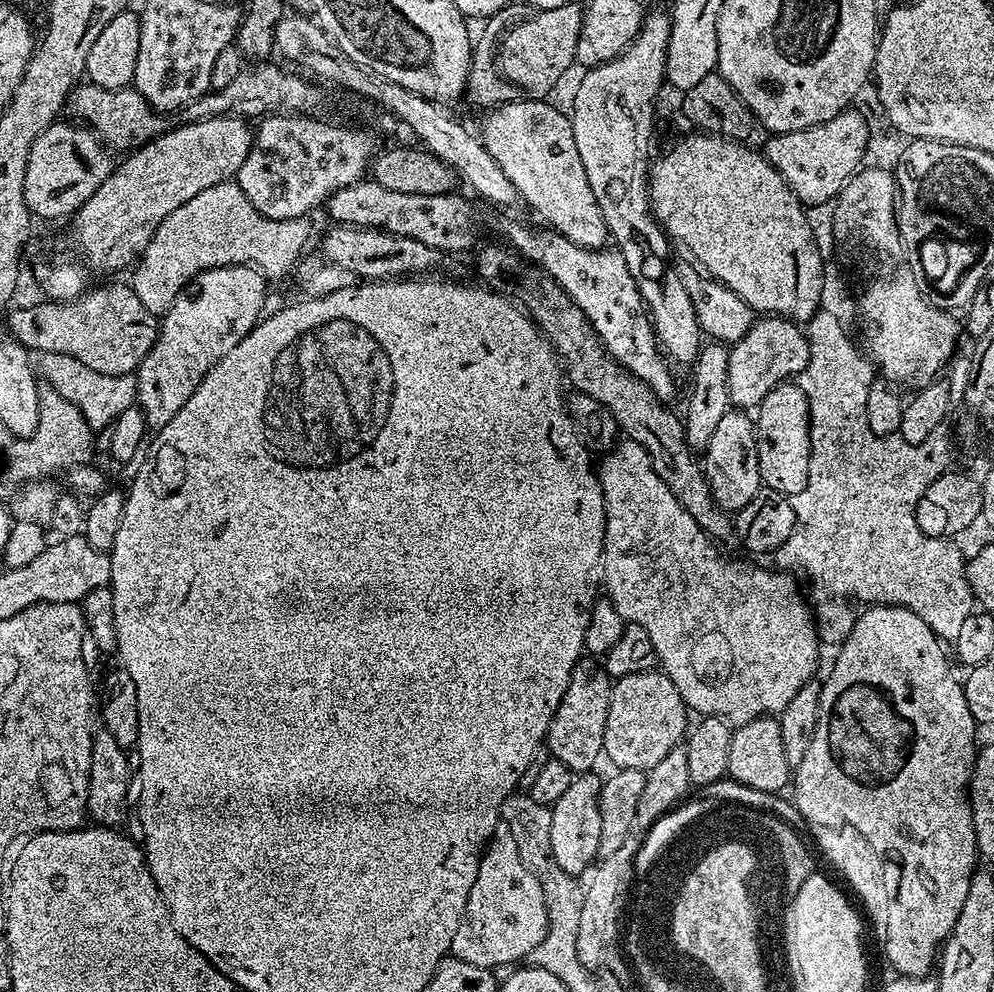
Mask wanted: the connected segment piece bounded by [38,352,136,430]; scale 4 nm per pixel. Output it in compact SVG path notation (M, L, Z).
M53 352L41 355L38 368L51 387L57 388L61 394L72 403L77 404L80 413L93 430L111 429L112 423L122 414L122 410L130 410L136 404L136 378L131 372L126 374L98 374L98 370L90 370L82 366L78 358L70 358L70 354L54 354Z

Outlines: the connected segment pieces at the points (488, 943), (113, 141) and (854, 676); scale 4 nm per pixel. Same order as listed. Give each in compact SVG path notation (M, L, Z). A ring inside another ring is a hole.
M501 822L496 825L494 834L488 840L488 846L484 849L484 856L478 866L478 878L474 878L474 886L470 886L470 898L466 898L466 910L464 911L464 915L460 917L458 930L452 936L451 955L458 957L462 962L466 962L467 964L491 968L493 970L499 969L499 964L513 963L512 965L515 965L517 962L520 962L515 962L515 960L520 960L523 956L524 959L531 957L532 951L538 946L538 942L542 942L542 938L546 934L547 929L547 913L544 907L544 885L541 877L522 862L522 858L518 854L518 846L514 846L514 838L510 834L510 830Z
M91 82L81 83L69 94L66 112L67 115L72 115L69 117L73 121L91 128L112 150L135 150L155 136L161 136L166 130L165 117L148 104L144 95L132 86L106 90Z
M874 604L874 605L871 605L871 606L868 606L868 607L865 607L865 608L864 608L864 609L863 609L863 610L864 610L864 611L865 611L865 612L864 612L864 613L862 613L862 614L861 614L861 616L860 616L860 617L858 617L858 618L857 618L857 620L856 620L856 625L855 625L855 624L854 624L854 623L853 623L853 624L852 624L852 625L851 625L851 627L849 627L849 630L848 630L848 637L847 637L847 638L846 638L846 642L845 642L845 643L844 643L844 644L842 644L842 645L839 645L839 648L838 648L838 651L837 651L837 652L840 652L840 653L838 653L838 654L837 654L837 656L836 656L836 661L834 661L834 662L833 662L833 664L832 664L832 669L830 669L830 670L829 670L829 672L828 672L828 677L826 677L826 678L825 678L825 680L822 680L822 683L821 683L821 684L820 684L820 705L819 705L819 706L818 706L818 726L817 726L817 727L816 727L816 729L815 729L815 730L814 730L814 734L813 734L813 735L812 735L812 741L811 741L811 742L810 742L810 750L806 750L806 754L805 754L805 755L804 755L804 757L803 757L803 758L802 758L802 762L801 762L801 763L800 763L800 765L799 765L799 766L798 766L798 767L796 767L796 768L795 768L795 769L794 769L794 788L795 788L795 784L796 784L796 808L797 808L797 810L798 810L798 811L800 811L800 816L801 816L801 818L802 818L802 819L804 819L804 820L805 820L805 822L806 822L806 823L808 823L808 832L809 832L809 834L810 834L810 835L812 835L812 836L813 836L813 838L814 838L814 839L816 839L816 844L817 844L817 846L818 846L818 847L820 847L820 852L821 852L821 854L822 854L822 855L824 855L824 856L825 856L825 858L826 858L826 859L828 859L828 860L829 860L829 862L830 862L830 863L832 863L832 864L833 864L833 866L834 866L834 867L836 867L836 868L837 868L837 870L838 870L838 871L840 871L840 872L841 872L841 874L842 874L842 875L844 875L844 880L845 880L845 882L846 882L846 883L848 883L848 884L849 884L849 886L850 886L850 887L852 887L852 888L853 888L853 890L854 890L854 891L856 891L856 896L857 896L857 897L856 897L856 896L855 896L855 899L856 899L856 900L857 900L857 901L859 901L859 900L858 900L858 899L860 899L860 900L861 900L861 902L862 902L862 903L864 903L864 908L865 908L865 909L864 909L864 908L863 908L863 911L864 911L864 912L865 912L865 913L866 913L866 916L867 916L867 912L866 912L866 911L868 911L868 916L869 916L869 918L870 918L870 919L872 919L872 928L873 928L873 930L874 930L874 931L876 931L876 936L877 936L877 938L878 938L878 939L880 939L880 944L881 944L881 946L882 946L882 947L884 947L884 956L885 956L885 958L886 958L886 959L888 959L888 960L889 960L889 962L890 962L890 963L892 963L892 964L893 964L893 966L894 966L894 967L896 967L896 968L900 968L900 967L902 967L902 966L903 966L903 964L904 964L904 956L905 956L905 958L906 958L906 959L908 959L908 960L909 960L909 962L910 962L910 963L912 963L912 964L928 964L928 963L930 963L930 962L931 962L931 960L932 960L932 963L933 963L933 960L934 960L934 957L935 957L935 956L936 956L936 955L937 955L937 952L938 952L938 949L939 949L939 948L940 948L940 947L941 947L941 945L943 945L943 943L944 943L944 941L945 941L945 940L947 940L947 939L948 939L948 936L949 936L949 935L950 935L950 933L951 933L951 932L952 932L952 931L953 931L953 930L954 930L954 922L958 922L958 914L959 914L959 913L960 913L960 911L961 911L961 910L962 910L962 902L966 902L966 893L967 893L967 891L969 891L969 890L970 890L970 878L971 878L971 877L972 877L972 873L973 873L973 872L975 872L975 871L977 871L977 868L978 868L978 853L977 853L977 851L976 851L976 831L975 831L975 830L974 830L974 822L973 822L973 821L972 821L972 805L971 805L971 803L970 803L970 797L969 797L969 795L968 795L968 782L969 782L969 780L971 780L971 778L972 778L972 768L973 768L973 766L974 766L974 765L976 765L976 754L977 754L977 751L978 751L978 743L977 743L977 744L976 744L976 731L978 731L978 725L977 725L977 723L976 723L976 719L974 719L974 717L973 717L973 716L972 716L972 715L971 715L971 714L970 714L970 706L966 706L966 694L965 694L965 693L964 693L964 685L963 685L963 683L961 683L961 681L960 681L960 680L959 680L959 679L958 679L958 676L957 676L957 680L956 680L956 676L955 676L955 674L954 674L954 673L952 673L952 668L951 668L951 666L950 666L950 665L948 665L948 656L947 656L947 654L946 654L946 653L944 653L944 648L945 648L945 645L944 645L944 644L943 644L943 643L942 643L942 641L941 641L941 639L940 639L940 637L938 637L938 636L935 636L935 634L933 634L933 633L932 633L932 631L931 631L931 630L930 630L930 626L926 626L926 622L922 622L922 618L918 618L918 614L914 614L914 613L913 613L913 612L911 612L911 611L910 611L910 610L909 610L909 609L908 609L908 608L906 608L906 607L903 607L903 606L901 606L901 605L898 605L898 604Z

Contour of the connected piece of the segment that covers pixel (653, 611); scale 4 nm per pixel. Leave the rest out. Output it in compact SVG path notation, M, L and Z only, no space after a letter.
M624 438L619 441L607 453L604 461L599 461L598 475L600 486L604 495L604 554L602 557L602 588L606 591L606 599L618 610L620 617L625 622L642 626L646 634L650 634L650 642L654 642L654 650L659 667L674 682L678 694L682 694L685 704L693 713L701 717L716 716L720 720L726 721L730 726L739 726L746 722L754 722L754 718L759 716L776 716L813 679L816 672L816 663L820 660L822 645L818 635L818 624L814 619L813 609L804 601L804 596L800 593L800 588L796 585L796 580L784 570L771 572L768 568L755 568L752 564L739 564L736 560L731 560L728 556L723 556L719 552L717 545L713 543L709 536L699 528L699 524L687 513L673 494L670 494L670 486L658 478L658 474L652 465L650 454L638 446L638 442Z

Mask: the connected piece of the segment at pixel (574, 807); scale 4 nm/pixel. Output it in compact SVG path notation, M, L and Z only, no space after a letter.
M596 774L573 775L566 794L562 794L562 798L558 798L558 802L551 805L551 863L557 864L566 874L577 878L583 877L593 867L597 857L600 856L600 843L602 842L601 783L601 777L596 777Z

